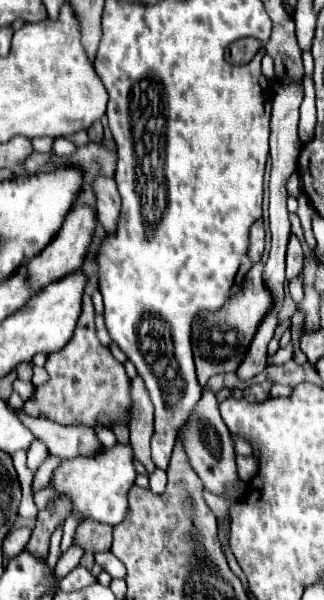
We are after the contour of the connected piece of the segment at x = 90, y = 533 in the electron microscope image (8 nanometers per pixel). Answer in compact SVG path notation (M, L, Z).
M83 521L73 537L73 545L79 545L83 551L109 551L111 549L111 527L93 523L93 521Z

